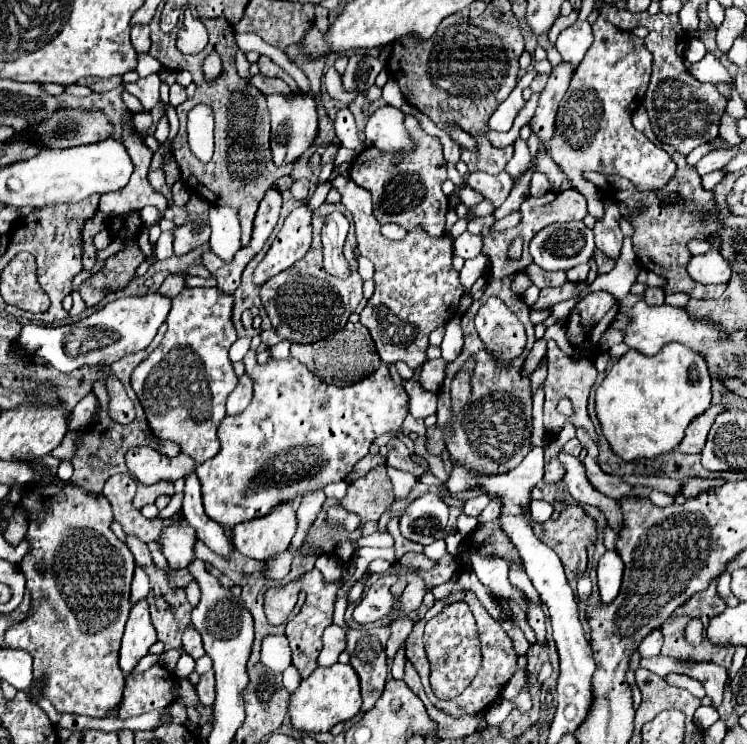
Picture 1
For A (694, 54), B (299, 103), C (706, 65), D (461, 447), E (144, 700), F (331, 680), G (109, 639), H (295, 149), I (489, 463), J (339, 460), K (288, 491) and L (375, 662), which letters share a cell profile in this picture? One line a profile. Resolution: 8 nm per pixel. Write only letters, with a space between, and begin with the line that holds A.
A
B H
C
D I
E
F
G
J K
L

